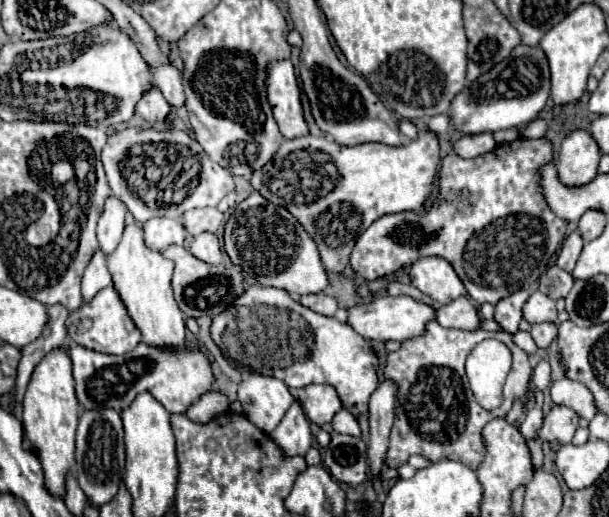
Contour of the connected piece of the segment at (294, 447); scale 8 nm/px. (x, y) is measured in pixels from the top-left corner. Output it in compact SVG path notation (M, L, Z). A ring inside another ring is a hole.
M294 401L280 421L280 425L270 433L270 437L284 449L288 455L306 455L308 447L312 445L312 431L310 423L304 415L302 401Z

